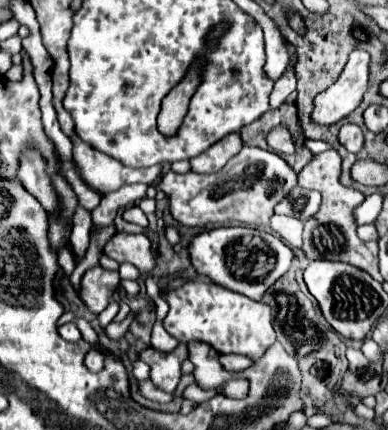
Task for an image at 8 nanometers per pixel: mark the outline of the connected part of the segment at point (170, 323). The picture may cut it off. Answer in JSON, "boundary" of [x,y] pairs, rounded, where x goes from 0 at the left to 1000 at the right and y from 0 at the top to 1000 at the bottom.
{"boundary":[[[477,656],[430,684],[436,730],[420,744],[425,767],[461,795],[534,795],[564,823],[626,823],[652,842],[709,795],[698,716],[683,702],[657,702],[626,684],[559,660]]]}

